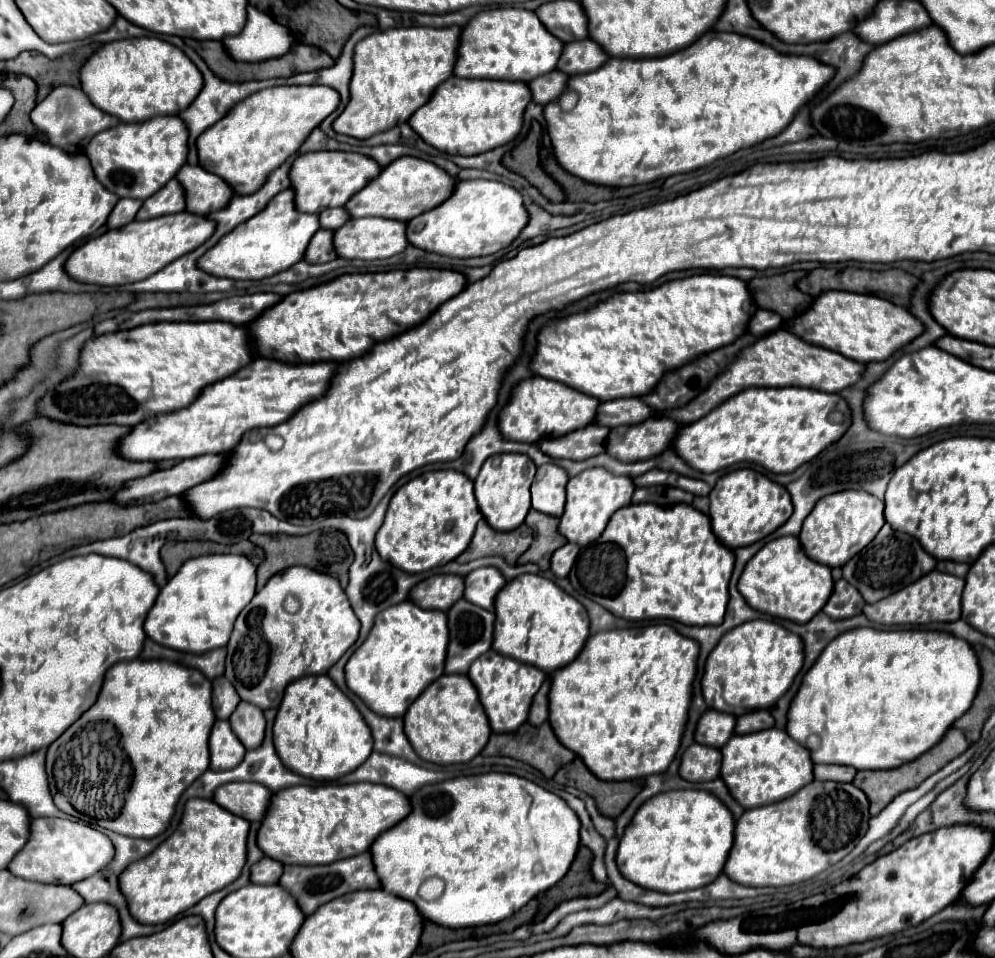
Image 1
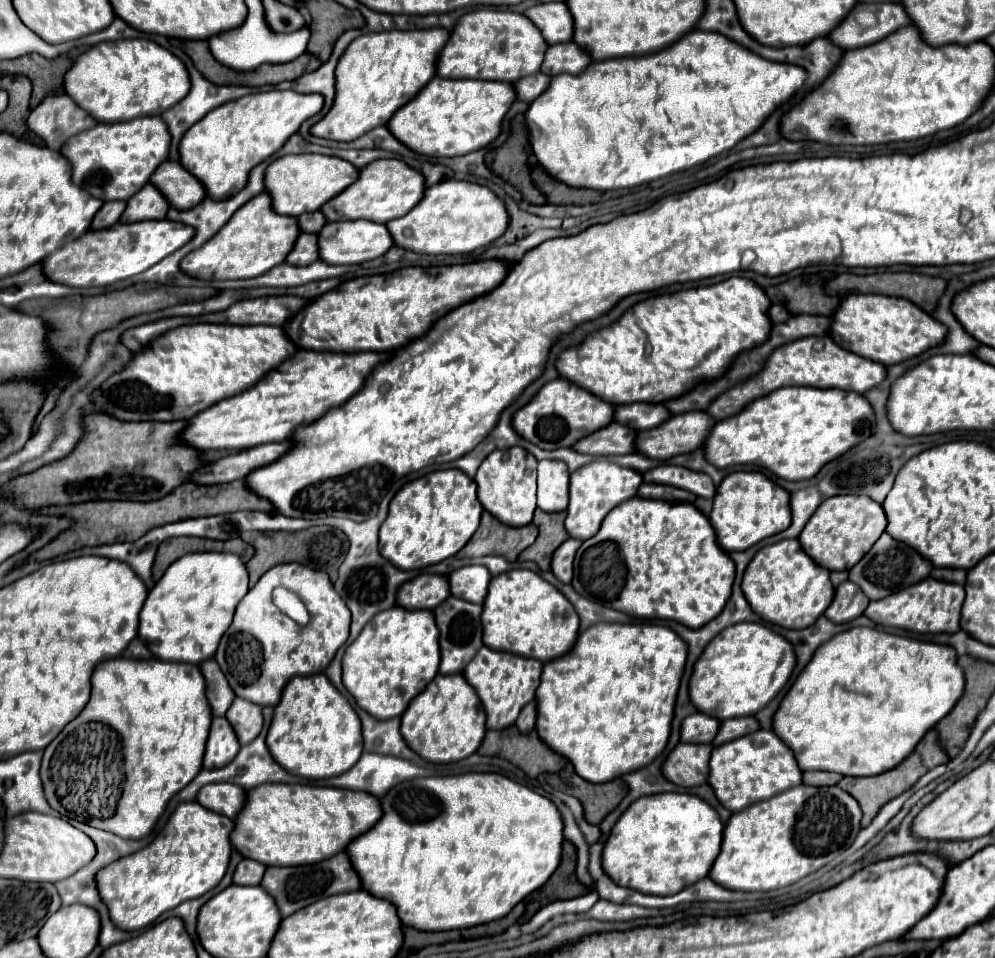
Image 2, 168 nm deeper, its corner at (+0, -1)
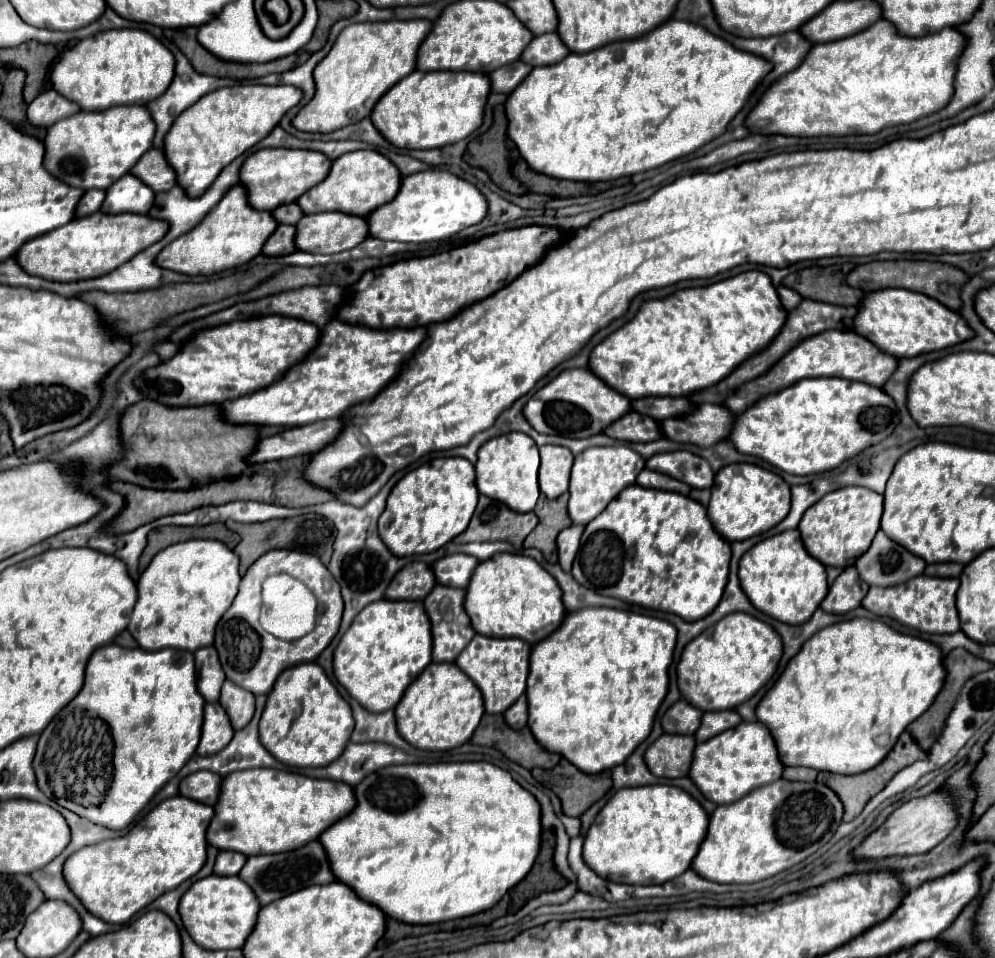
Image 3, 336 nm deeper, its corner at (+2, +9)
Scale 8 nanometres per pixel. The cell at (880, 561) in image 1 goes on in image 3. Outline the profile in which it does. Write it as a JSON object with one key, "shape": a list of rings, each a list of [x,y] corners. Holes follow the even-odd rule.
{"shape":[[[879,530],[869,550],[855,562],[855,568],[861,574],[861,580],[869,586],[893,586],[923,574],[925,560],[911,554]]]}

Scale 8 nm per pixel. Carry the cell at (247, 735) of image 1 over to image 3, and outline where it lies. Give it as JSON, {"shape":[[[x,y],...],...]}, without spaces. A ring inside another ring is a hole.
{"shape":[[[225,680],[219,704],[229,714],[231,726],[235,730],[245,728],[245,724],[249,724],[249,720],[255,714],[255,696],[251,692],[245,692],[237,684],[233,684],[231,680]]]}

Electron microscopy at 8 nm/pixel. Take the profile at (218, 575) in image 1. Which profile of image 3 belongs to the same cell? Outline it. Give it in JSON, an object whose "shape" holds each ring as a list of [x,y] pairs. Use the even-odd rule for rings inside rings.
{"shape":[[[187,540],[161,550],[141,574],[139,598],[127,630],[143,650],[177,648],[195,652],[213,644],[215,626],[231,606],[239,576],[239,558],[219,540]]]}

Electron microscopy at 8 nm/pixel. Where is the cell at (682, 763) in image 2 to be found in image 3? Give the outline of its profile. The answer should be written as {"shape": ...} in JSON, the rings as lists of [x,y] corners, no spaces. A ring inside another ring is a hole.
{"shape":[[[663,734],[645,752],[645,762],[655,776],[681,778],[689,774],[695,746],[697,742],[693,736]]]}

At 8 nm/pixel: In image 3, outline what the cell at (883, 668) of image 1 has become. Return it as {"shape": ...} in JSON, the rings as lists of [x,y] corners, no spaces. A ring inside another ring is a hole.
{"shape":[[[853,618],[853,620],[845,620],[845,622],[837,622],[831,624],[823,630],[819,630],[817,634],[813,634],[803,648],[799,650],[797,656],[793,656],[787,664],[787,668],[783,670],[783,674],[779,676],[779,680],[771,686],[771,690],[765,694],[765,698],[759,702],[757,706],[757,718],[759,722],[763,722],[765,726],[769,726],[769,730],[773,732],[773,738],[777,742],[777,750],[781,756],[781,762],[785,766],[809,766],[809,768],[817,768],[817,770],[829,770],[829,772],[839,772],[839,774],[859,774],[865,770],[871,770],[873,766],[877,766],[887,752],[893,748],[893,744],[897,742],[897,738],[901,736],[901,732],[913,722],[917,720],[937,698],[937,694],[941,692],[943,684],[945,684],[945,666],[943,666],[943,652],[937,644],[921,640],[917,636],[909,636],[909,634],[901,634],[897,630],[893,630],[891,626],[887,626],[881,620],[869,620],[869,618]]]}

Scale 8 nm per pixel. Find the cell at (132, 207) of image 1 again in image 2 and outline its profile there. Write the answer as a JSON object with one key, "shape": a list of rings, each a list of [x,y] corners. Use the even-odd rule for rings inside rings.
{"shape":[[[105,202],[99,210],[99,214],[95,214],[91,228],[101,230],[107,226],[113,226],[119,220],[119,216],[123,214],[123,210],[125,210],[125,202]]]}

